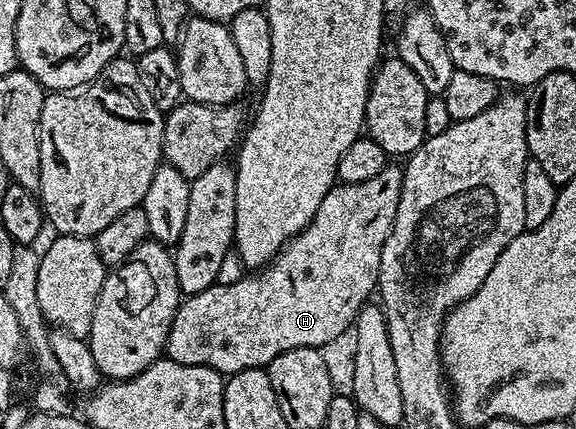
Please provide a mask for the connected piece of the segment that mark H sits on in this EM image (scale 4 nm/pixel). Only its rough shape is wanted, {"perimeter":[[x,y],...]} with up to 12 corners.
{"perimeter":[[403,166],[339,182],[165,347],[224,376],[327,348],[376,293]]}

